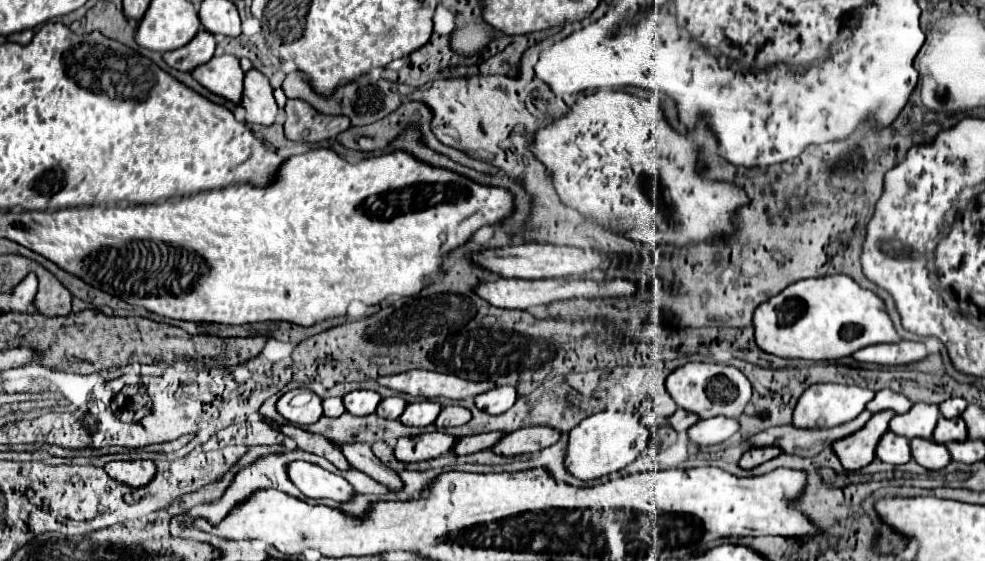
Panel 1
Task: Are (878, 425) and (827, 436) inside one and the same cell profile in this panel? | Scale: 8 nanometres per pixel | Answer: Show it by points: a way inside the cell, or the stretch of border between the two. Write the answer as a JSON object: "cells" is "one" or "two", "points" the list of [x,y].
{"cells":"two","points":[[831,447],[834,441],[849,437],[862,429],[862,427],[865,427],[873,414]]}

